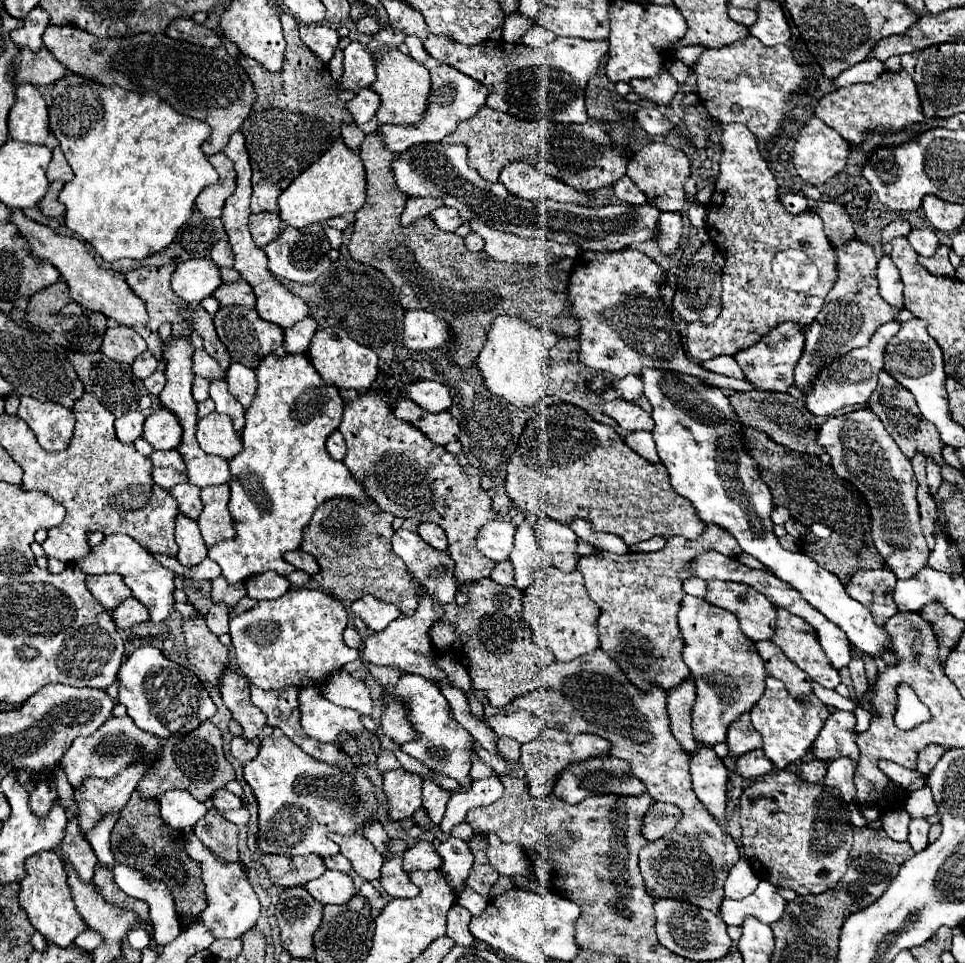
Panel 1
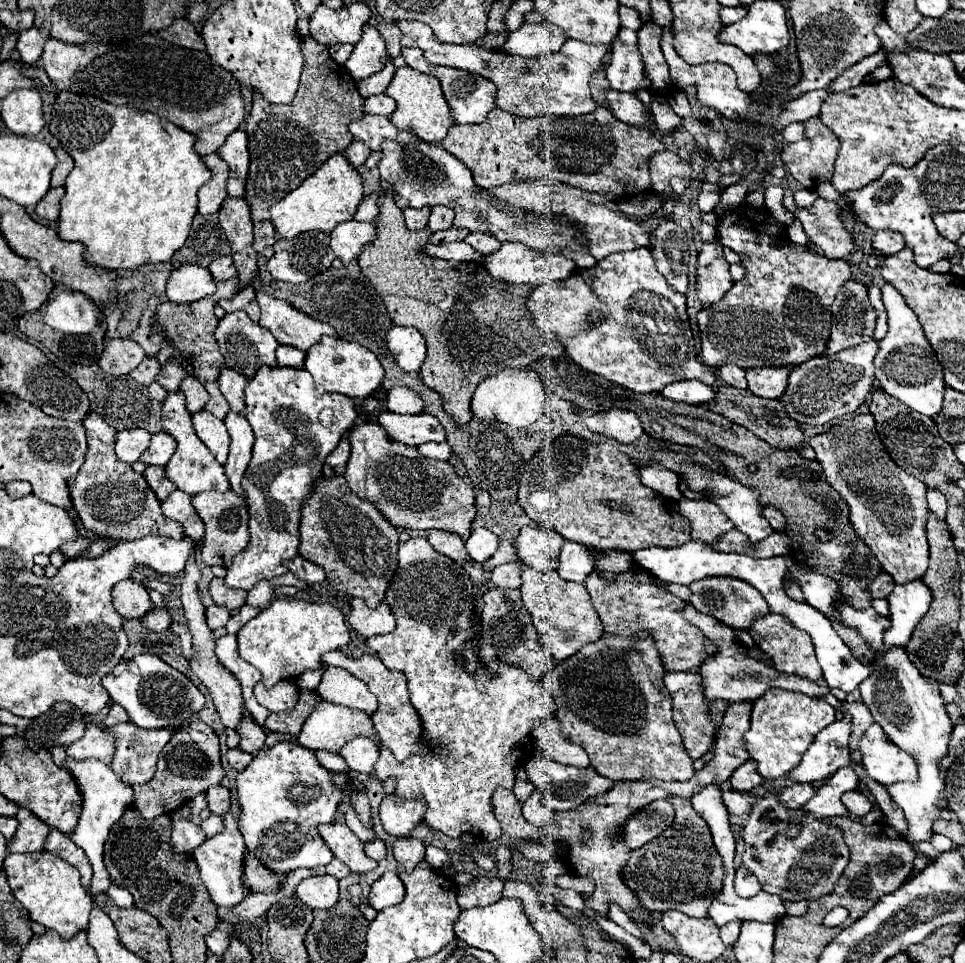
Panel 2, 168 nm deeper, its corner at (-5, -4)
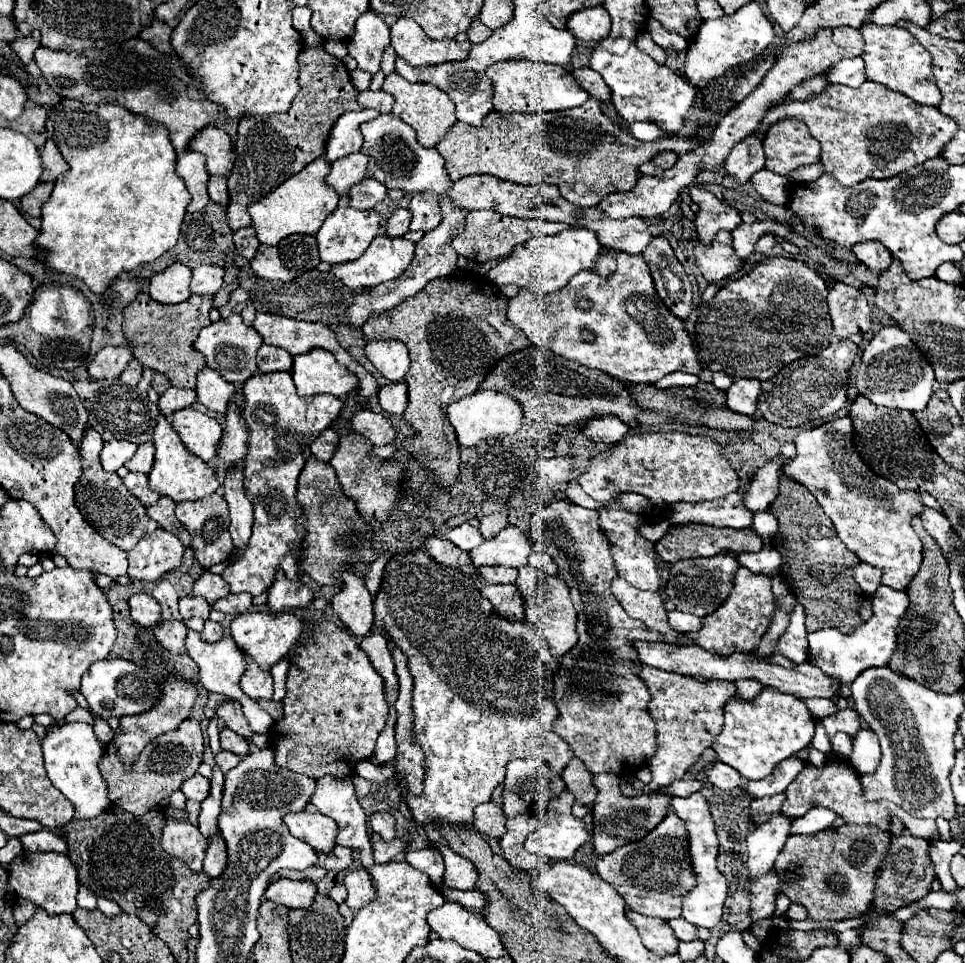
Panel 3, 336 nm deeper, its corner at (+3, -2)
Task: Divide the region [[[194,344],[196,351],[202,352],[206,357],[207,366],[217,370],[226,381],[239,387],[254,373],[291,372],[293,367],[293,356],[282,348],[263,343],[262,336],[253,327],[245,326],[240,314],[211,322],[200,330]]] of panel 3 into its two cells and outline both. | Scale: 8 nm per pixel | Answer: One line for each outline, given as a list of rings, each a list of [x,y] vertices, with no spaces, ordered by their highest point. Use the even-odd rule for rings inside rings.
[[[232,314],[228,318],[221,318],[218,322],[211,322],[209,326],[200,330],[196,342],[196,351],[206,357],[207,366],[217,370],[222,377],[232,384],[241,386],[254,373],[259,373],[257,364],[257,350],[263,344],[263,338],[253,327],[245,326],[240,314]]]
[[[263,343],[257,350],[257,364],[259,373],[291,372],[293,356],[282,348]]]

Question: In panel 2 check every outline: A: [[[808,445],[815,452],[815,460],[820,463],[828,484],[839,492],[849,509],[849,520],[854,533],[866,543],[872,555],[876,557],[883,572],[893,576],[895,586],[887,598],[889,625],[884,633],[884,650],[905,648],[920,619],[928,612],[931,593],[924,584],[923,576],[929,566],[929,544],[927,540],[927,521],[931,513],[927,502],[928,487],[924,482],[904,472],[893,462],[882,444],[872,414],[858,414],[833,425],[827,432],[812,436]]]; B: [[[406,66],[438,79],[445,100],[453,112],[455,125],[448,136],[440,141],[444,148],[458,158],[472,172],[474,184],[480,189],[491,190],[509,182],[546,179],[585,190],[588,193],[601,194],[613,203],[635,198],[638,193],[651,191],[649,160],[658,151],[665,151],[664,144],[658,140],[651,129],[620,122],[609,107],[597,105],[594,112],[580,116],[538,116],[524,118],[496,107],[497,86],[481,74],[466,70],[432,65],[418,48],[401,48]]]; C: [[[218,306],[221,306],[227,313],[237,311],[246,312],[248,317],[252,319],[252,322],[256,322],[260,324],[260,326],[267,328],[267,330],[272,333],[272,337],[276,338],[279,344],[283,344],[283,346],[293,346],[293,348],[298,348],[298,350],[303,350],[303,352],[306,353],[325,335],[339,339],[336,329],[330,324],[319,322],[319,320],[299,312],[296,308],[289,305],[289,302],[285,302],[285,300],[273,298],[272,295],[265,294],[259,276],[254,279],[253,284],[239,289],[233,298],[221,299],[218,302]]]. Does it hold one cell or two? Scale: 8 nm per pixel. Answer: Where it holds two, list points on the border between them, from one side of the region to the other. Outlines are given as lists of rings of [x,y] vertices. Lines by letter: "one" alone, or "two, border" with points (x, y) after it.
A: two, border (922, 579), (919, 578), (906, 583), (895, 584)
B: two, border (495, 107), (481, 122), (457, 123), (455, 125)
C: two, border (251, 284), (255, 291), (256, 303), (260, 308), (257, 323)

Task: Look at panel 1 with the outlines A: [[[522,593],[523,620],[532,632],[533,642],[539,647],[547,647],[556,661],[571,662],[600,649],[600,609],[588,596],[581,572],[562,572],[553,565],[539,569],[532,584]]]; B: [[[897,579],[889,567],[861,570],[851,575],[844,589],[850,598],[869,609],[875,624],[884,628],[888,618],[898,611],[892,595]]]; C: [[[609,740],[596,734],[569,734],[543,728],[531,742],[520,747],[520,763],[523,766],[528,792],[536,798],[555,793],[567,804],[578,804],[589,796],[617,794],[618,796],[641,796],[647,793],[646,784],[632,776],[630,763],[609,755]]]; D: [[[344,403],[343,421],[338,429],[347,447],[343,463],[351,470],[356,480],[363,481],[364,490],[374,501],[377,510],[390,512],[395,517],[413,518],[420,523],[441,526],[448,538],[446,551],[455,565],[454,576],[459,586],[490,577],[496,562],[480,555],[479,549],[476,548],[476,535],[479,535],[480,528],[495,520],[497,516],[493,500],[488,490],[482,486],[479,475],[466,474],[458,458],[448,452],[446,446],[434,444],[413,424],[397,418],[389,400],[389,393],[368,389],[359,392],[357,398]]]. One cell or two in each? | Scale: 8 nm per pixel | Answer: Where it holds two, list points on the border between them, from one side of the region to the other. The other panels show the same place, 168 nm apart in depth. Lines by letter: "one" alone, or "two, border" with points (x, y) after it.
A: one
B: one
C: two, border (608, 755), (589, 757), (581, 762), (571, 764), (556, 779), (552, 789), (553, 792)
D: one

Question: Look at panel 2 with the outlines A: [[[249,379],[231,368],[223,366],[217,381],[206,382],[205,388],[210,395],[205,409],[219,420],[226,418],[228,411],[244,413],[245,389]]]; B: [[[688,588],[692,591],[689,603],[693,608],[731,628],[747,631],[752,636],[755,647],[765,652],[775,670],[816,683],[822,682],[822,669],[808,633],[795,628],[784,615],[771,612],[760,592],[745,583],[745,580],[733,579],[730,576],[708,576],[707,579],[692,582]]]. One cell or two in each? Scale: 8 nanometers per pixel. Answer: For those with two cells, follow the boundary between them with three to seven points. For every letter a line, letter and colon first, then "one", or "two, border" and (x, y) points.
A: two, border (217, 381), (219, 392), (227, 402), (230, 410)
B: two, border (770, 612), (757, 616), (751, 622), (747, 631)

